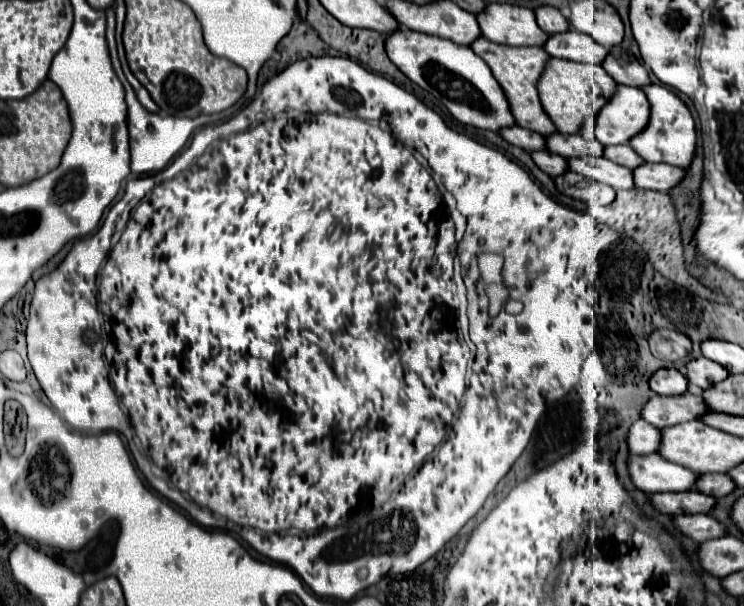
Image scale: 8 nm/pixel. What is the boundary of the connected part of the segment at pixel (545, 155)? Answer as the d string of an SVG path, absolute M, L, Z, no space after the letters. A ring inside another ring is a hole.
M534 150L534 152L530 152L530 156L536 162L536 166L550 176L558 176L558 174L566 172L566 168L568 168L566 158L558 158L558 154L550 154L548 150Z

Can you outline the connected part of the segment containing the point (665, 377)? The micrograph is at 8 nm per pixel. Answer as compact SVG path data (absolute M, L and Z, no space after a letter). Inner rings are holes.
M660 368L652 374L650 388L662 396L676 396L688 390L688 382L686 376L680 374L676 368Z

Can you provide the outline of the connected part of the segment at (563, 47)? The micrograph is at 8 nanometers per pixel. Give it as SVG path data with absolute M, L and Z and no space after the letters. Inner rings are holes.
M570 28L560 34L550 34L544 42L544 50L552 58L564 58L574 62L586 62L586 64L602 64L602 58L606 58L608 50L594 42L594 38Z

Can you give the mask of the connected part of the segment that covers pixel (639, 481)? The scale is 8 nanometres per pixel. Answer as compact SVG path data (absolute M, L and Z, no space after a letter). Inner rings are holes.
M656 452L644 456L632 454L628 458L628 474L632 484L646 494L692 490L694 478L698 478L692 470L668 462Z

